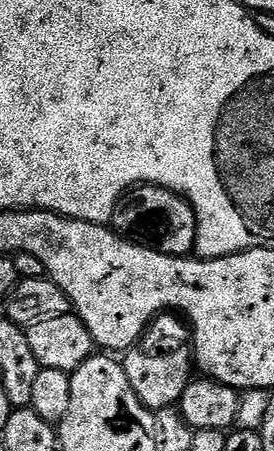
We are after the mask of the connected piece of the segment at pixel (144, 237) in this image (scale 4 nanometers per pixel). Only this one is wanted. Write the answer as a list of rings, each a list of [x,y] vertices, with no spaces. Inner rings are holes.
[[[140,185],[130,190],[114,210],[112,228],[125,241],[155,249],[169,257],[190,257],[194,253],[198,220],[189,201],[163,185]]]

